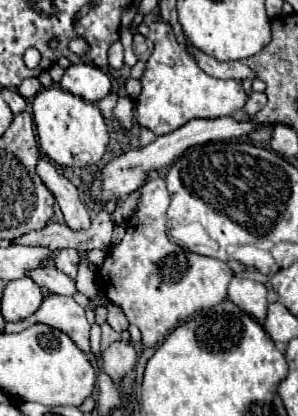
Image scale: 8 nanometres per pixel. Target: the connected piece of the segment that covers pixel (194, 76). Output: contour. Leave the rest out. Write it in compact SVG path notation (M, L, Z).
M156 21L150 25L150 35L154 43L154 53L150 55L144 75L142 75L142 95L136 99L138 123L148 127L156 135L166 135L190 119L216 119L216 117L232 117L238 113L248 95L242 89L240 81L234 79L216 79L206 75L184 51L184 47L176 41L172 29L164 21Z

